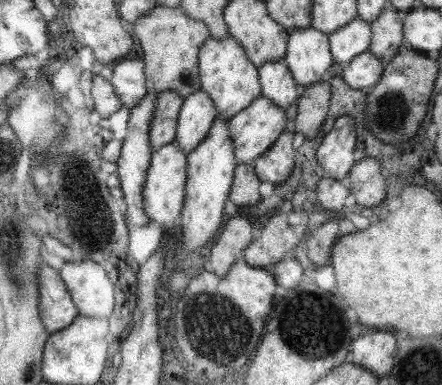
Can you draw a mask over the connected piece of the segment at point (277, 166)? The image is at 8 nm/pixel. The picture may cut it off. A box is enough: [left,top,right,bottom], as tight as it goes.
[251,130,294,188]

